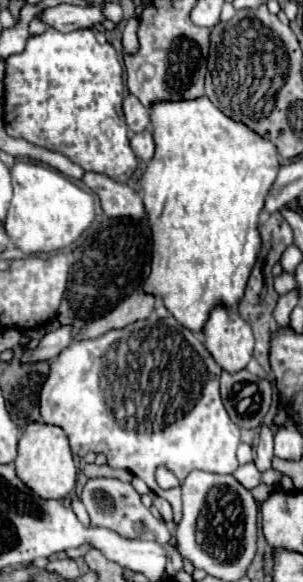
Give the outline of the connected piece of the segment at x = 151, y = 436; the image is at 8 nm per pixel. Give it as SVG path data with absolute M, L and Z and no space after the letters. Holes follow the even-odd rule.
M173 316L167 318L149 318L139 320L135 324L129 324L135 328L135 332L129 338L125 336L125 330L109 332L95 340L81 340L69 344L53 362L49 368L49 376L43 382L41 394L39 394L39 408L41 418L45 424L53 424L65 430L65 436L69 438L69 446L73 454L85 456L89 450L95 454L105 454L107 464L113 468L125 468L147 482L147 486L161 498L165 498L173 506L173 520L179 524L181 520L181 488L169 488L163 490L155 482L155 470L159 466L167 466L179 480L185 480L189 472L193 470L207 470L215 474L233 474L239 466L235 458L235 450L239 446L239 428L231 422L227 416L221 396L219 396L219 376L221 366L211 358L211 354L203 348L199 342L199 336L183 328ZM163 378L175 378L175 382L165 382ZM157 396L165 400L169 396L169 414L165 412L157 414ZM157 422L165 422L163 428L157 428Z

